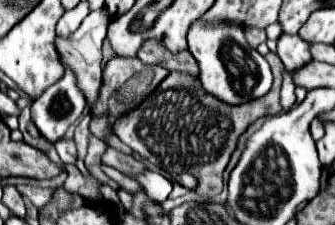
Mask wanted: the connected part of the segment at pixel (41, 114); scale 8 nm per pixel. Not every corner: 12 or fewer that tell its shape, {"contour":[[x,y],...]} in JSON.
{"contour":[[74,71],[32,103],[32,121],[50,143],[86,107]]}

